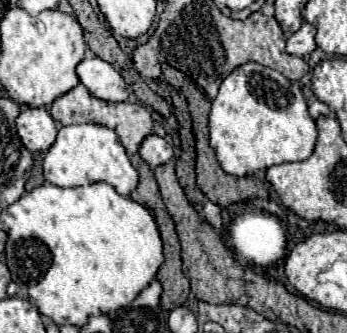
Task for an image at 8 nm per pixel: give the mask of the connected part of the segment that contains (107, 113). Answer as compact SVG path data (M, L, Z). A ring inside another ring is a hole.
M77 85L75 89L71 89L69 93L65 93L63 97L57 97L51 105L51 117L61 123L61 125L77 125L77 123L99 123L99 125L105 125L105 127L111 127L117 131L117 135L121 137L121 143L123 147L127 149L129 155L137 153L143 139L147 135L153 133L153 119L151 119L151 113L139 105L139 103L129 103L129 101L123 101L123 103L107 103L107 101L101 101L97 97L93 97L85 85Z

